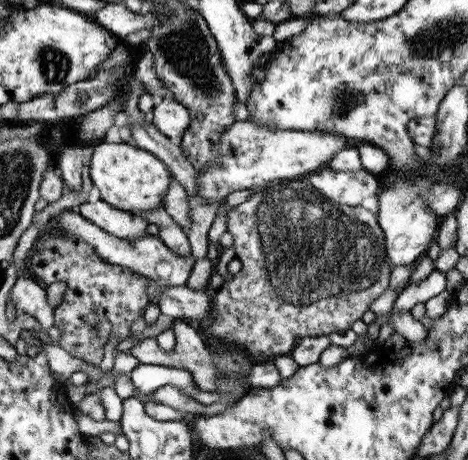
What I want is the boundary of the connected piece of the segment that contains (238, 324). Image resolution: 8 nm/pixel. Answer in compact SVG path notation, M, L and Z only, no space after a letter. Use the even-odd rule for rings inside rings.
M294 179L278 180L278 184L265 184L266 188L255 189L246 199L246 202L235 206L234 213L226 217L227 231L234 238L235 256L242 261L242 268L239 273L226 281L217 291L212 301L210 319L210 332L212 336L220 339L222 343L237 347L240 351L248 353L256 361L271 361L280 356L288 355L298 345L298 342L305 337L318 337L330 334L341 334L351 329L354 322L361 320L365 312L369 310L378 296L386 291L390 284L390 274L392 266L386 254L385 236L378 215L362 207L362 205L348 206L340 204L322 194L314 188L308 181L298 181Z

